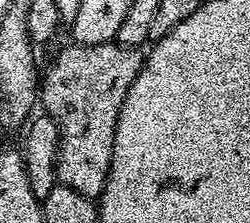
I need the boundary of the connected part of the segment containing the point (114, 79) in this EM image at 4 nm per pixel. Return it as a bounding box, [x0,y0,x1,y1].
[39,41,143,200]

